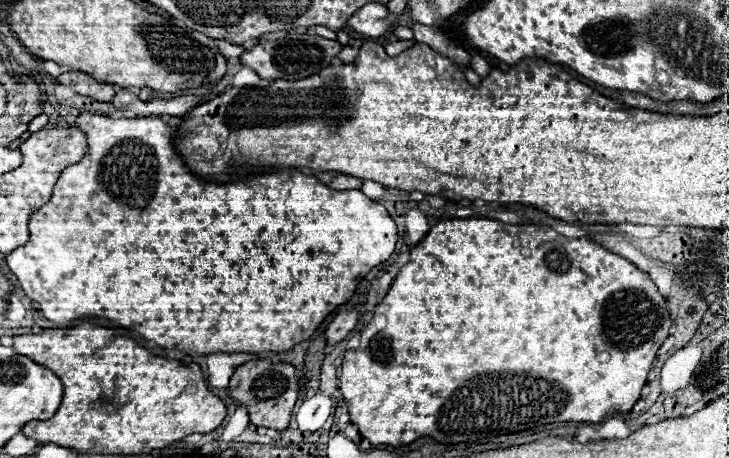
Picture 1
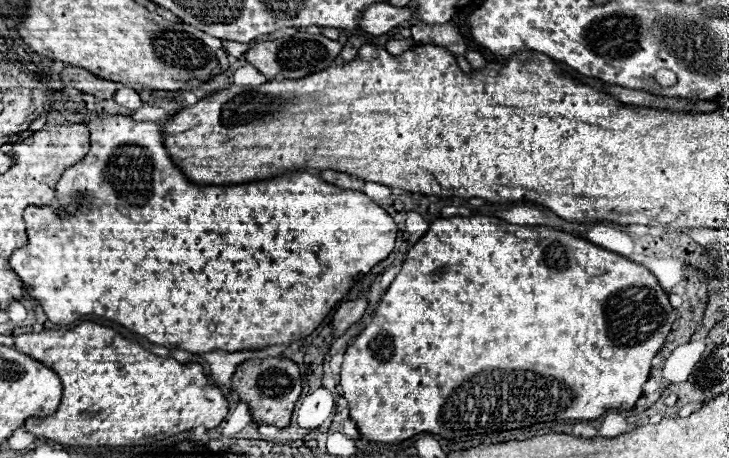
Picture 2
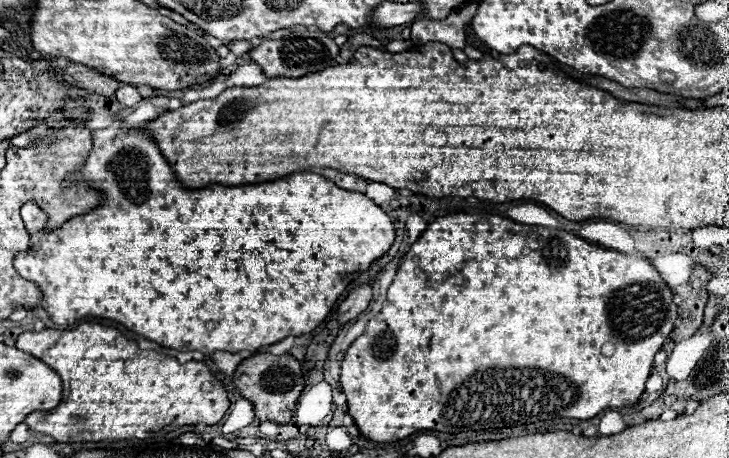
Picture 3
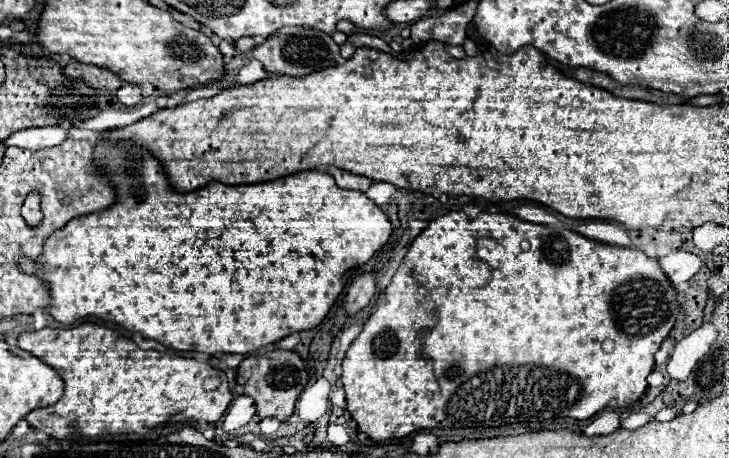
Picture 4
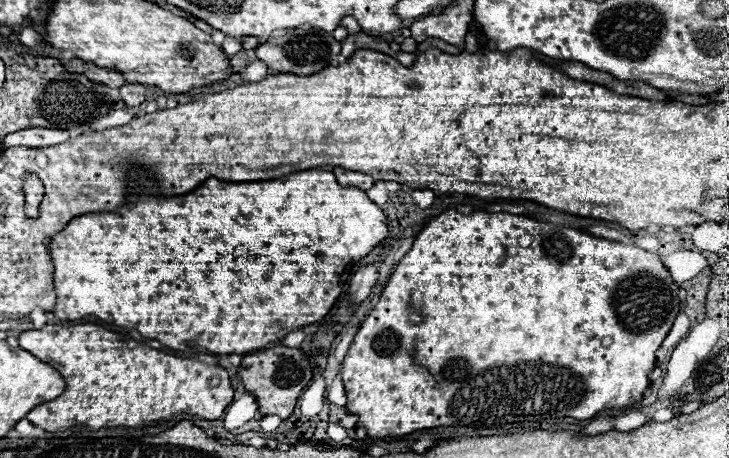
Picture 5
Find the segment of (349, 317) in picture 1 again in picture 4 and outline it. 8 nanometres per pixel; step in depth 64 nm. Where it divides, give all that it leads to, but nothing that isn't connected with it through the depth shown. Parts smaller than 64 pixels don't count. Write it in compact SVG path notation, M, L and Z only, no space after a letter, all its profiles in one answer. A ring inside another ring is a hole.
M370 272L370 274L362 274L362 276L358 276L352 284L350 284L350 288L348 288L348 294L346 294L346 298L344 298L344 310L346 310L346 314L356 314L356 312L360 312L364 306L368 306L368 302L370 302L370 298L374 296L374 274Z

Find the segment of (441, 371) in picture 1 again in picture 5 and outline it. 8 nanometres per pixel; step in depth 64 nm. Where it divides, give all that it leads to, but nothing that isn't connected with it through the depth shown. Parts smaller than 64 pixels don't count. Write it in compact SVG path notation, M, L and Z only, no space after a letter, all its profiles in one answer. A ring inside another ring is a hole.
M446 210L442 212L438 218L430 220L416 236L414 240L414 246L410 248L410 252L398 262L396 270L392 272L388 284L384 286L384 292L378 300L378 304L374 306L374 310L366 316L366 320L360 324L360 330L356 332L352 344L350 344L350 350L342 362L342 380L344 380L344 386L346 386L346 396L348 396L348 412L350 414L356 414L358 416L358 426L366 428L366 432L374 438L386 438L386 436L404 436L404 434L410 434L410 432L416 432L416 430L424 430L424 428L436 428L436 426L496 426L496 424L506 424L506 422L528 422L528 420L544 420L544 418L578 418L578 420L590 420L594 418L598 412L602 410L608 410L608 408L622 408L622 406L632 406L636 404L638 400L642 400L642 392L644 388L648 388L650 380L648 380L648 374L652 372L652 368L656 366L656 350L660 348L662 340L666 338L666 334L670 332L672 324L674 324L674 318L678 316L680 312L680 300L678 300L678 284L672 280L668 268L662 264L660 256L658 254L652 254L652 252L646 252L642 248L638 248L636 244L622 244L622 242L612 242L612 240L606 240L606 238L598 238L598 236L592 236L592 234L586 234L586 232L580 232L580 230L574 230L574 228L568 228L568 226L560 226L560 224L550 224L550 222L540 222L540 220L532 220L532 218L526 218L526 216L516 216L516 214L506 214L506 212L470 212L470 214L462 214L458 210ZM522 234L532 234L534 236L534 242L528 246L528 248L522 248L518 246L518 236Z

